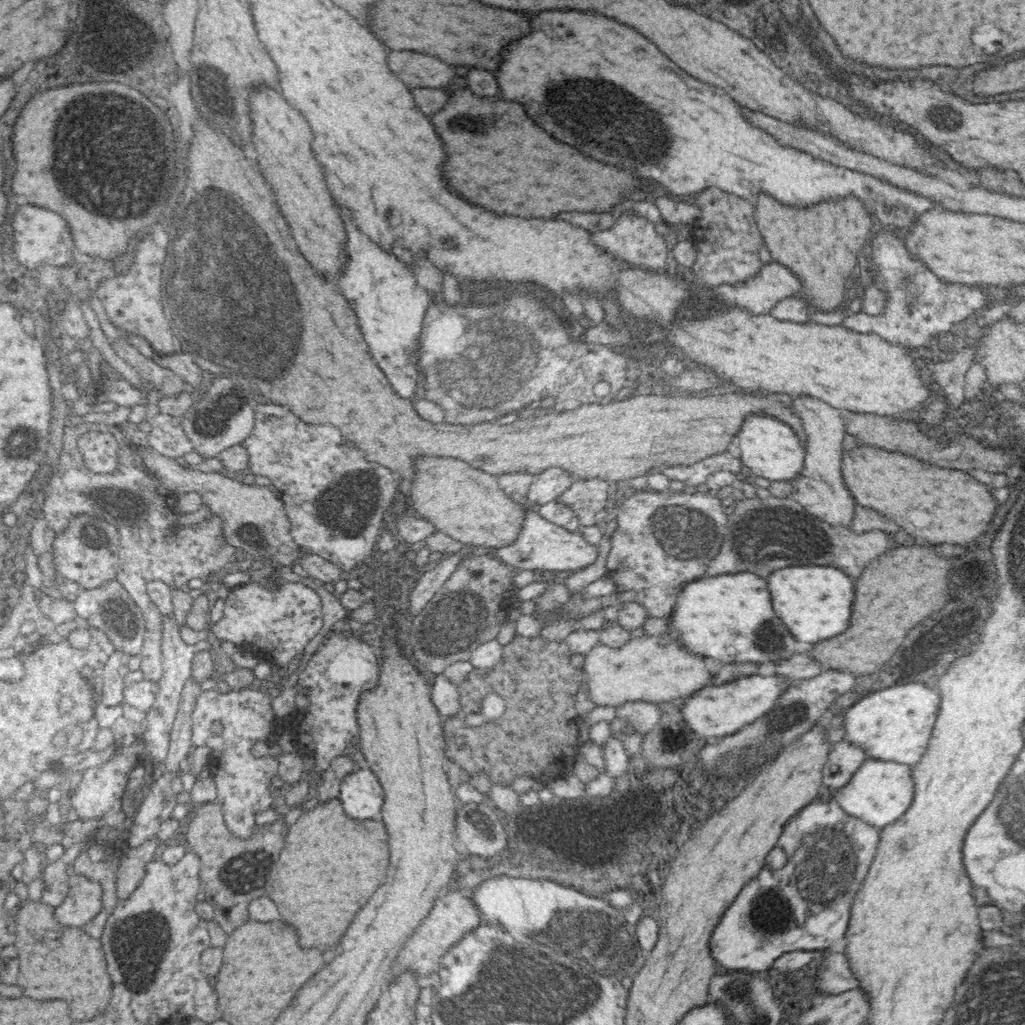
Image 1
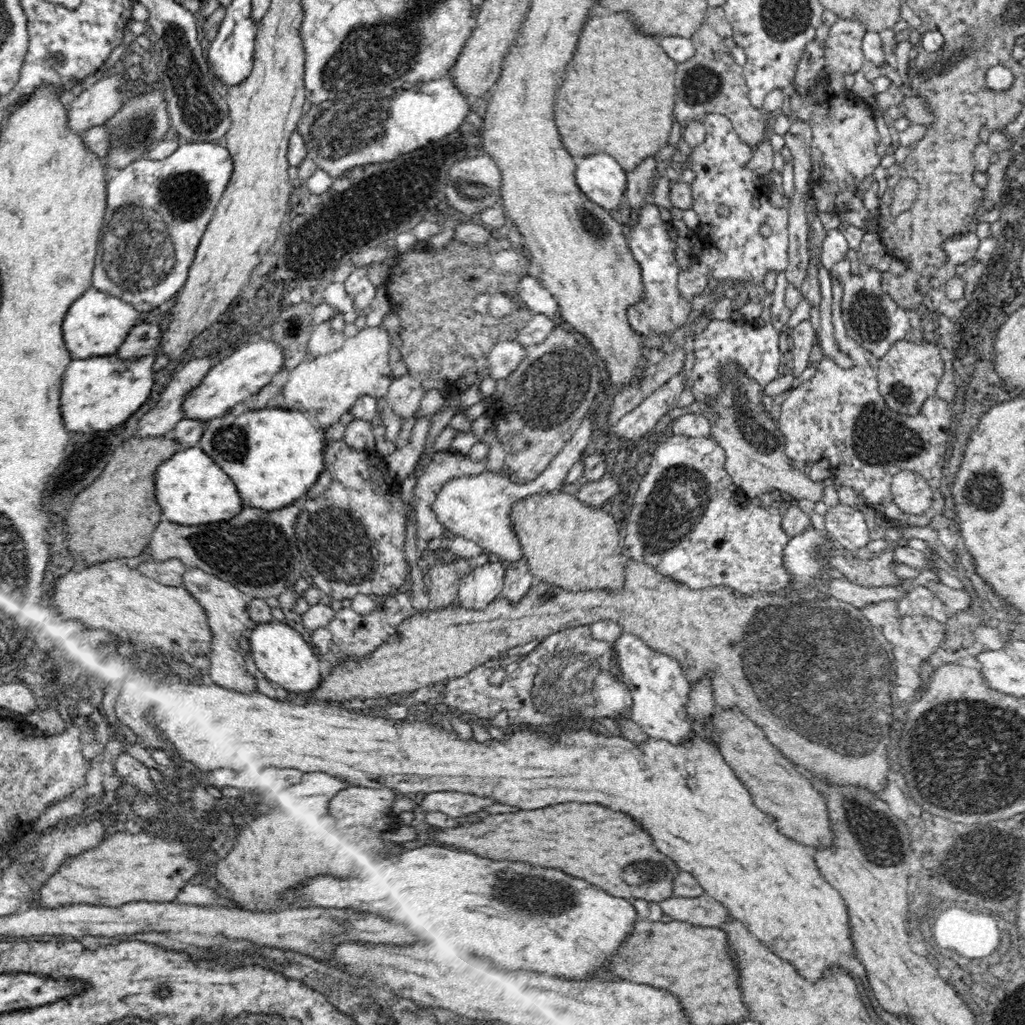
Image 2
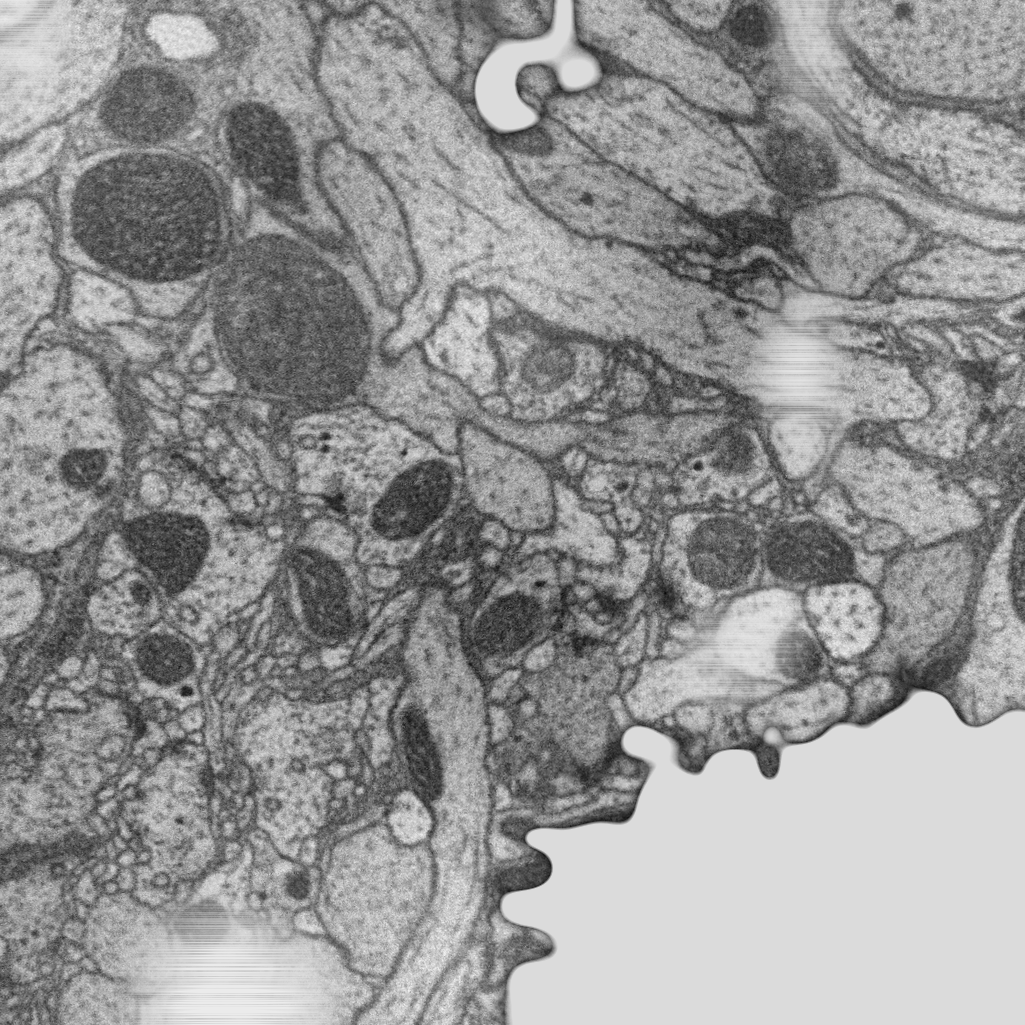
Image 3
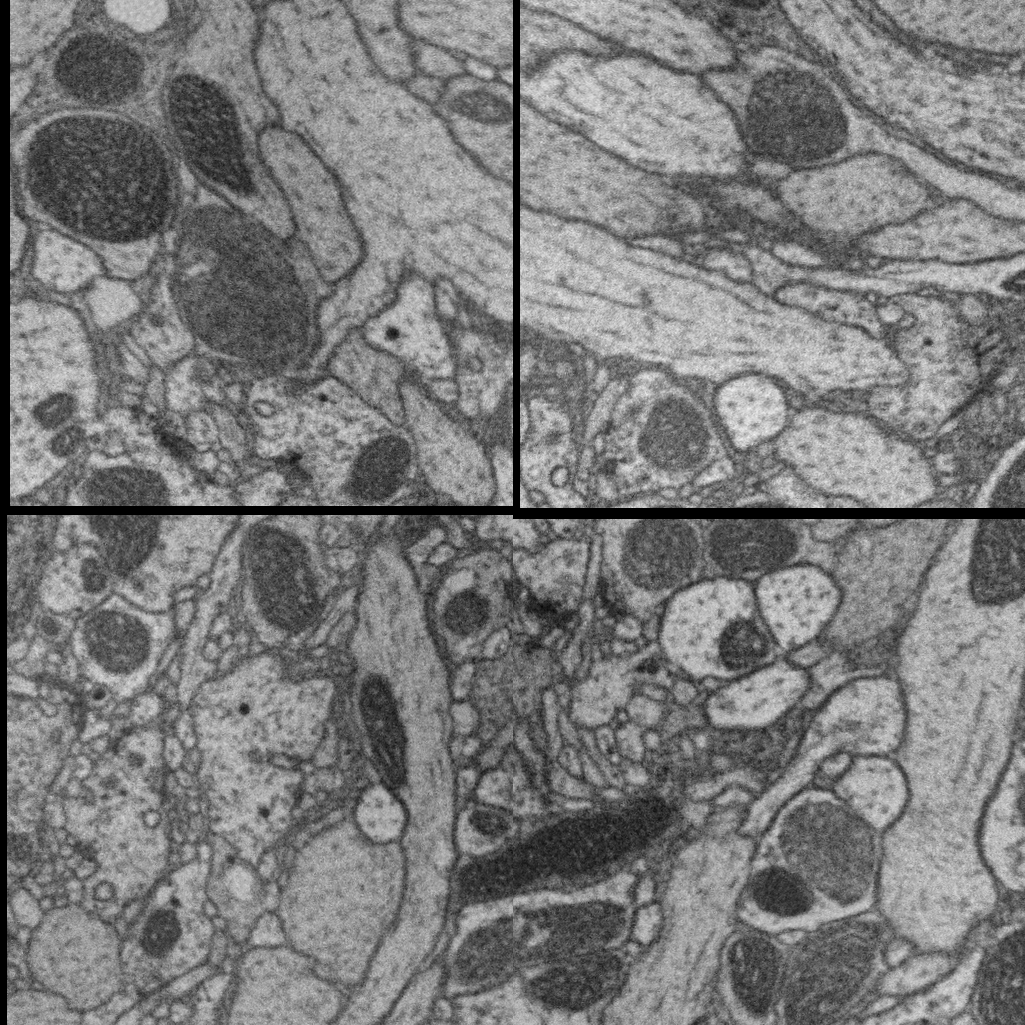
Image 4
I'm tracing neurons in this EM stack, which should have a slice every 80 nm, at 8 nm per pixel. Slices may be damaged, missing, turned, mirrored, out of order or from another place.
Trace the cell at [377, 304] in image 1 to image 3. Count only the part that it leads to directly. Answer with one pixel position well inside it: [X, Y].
[462, 346]

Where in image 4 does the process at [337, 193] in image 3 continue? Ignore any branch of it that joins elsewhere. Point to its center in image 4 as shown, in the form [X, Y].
[331, 236]

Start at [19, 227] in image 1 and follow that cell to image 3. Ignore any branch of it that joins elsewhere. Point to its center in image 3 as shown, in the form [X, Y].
[95, 303]

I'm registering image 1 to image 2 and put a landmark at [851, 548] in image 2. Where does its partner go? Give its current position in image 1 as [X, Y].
[174, 414]

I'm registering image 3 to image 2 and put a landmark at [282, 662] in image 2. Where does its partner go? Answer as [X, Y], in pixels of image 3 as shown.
[804, 450]

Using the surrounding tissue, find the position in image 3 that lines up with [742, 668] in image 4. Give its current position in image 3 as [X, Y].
[798, 677]

